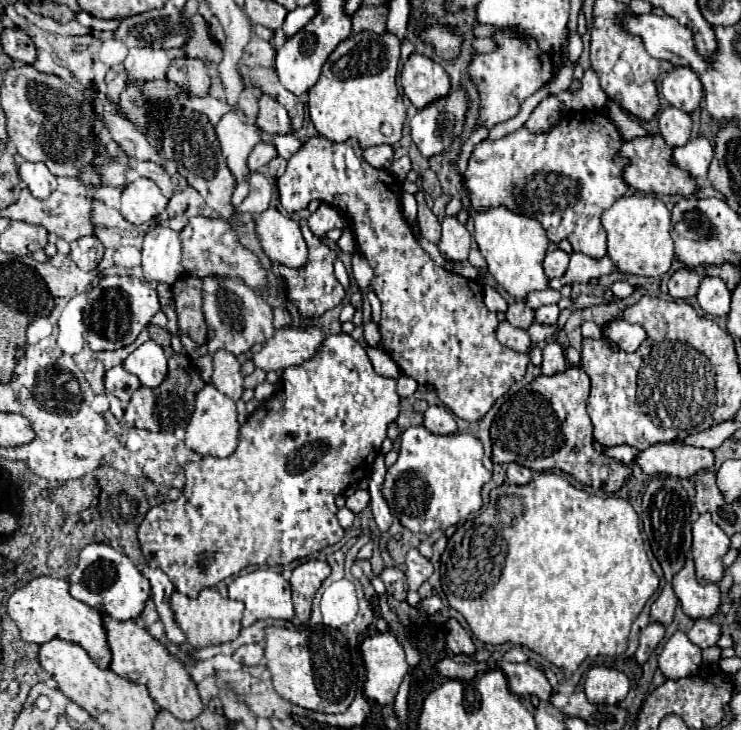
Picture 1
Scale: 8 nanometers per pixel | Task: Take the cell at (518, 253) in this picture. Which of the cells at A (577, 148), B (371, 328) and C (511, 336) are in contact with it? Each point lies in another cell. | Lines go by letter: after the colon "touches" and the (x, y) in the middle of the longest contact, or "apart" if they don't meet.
A: touches (518, 213)
B: apart
C: apart

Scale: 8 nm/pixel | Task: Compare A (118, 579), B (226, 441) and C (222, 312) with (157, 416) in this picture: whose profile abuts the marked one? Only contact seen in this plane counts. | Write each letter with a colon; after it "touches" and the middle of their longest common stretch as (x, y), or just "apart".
A: apart
B: touches (194, 405)
C: touches (202, 380)

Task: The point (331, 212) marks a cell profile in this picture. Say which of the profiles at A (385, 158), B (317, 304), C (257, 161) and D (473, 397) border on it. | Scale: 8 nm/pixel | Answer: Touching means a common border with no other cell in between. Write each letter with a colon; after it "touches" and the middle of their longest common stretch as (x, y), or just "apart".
A: apart
B: touches (311, 230)
C: apart
D: touches (336, 207)

